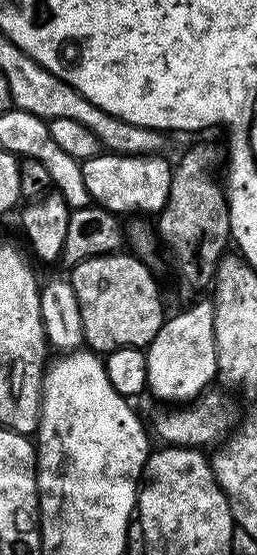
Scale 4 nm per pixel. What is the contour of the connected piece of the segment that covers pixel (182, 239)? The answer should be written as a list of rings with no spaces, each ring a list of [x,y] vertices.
[[[195,145],[183,153],[183,158],[174,162],[171,170],[171,182],[169,183],[169,199],[165,207],[157,214],[157,237],[165,248],[171,252],[171,261],[179,272],[179,277],[187,285],[199,285],[202,281],[210,282],[215,272],[216,265],[228,252],[230,233],[229,207],[224,193],[224,186],[220,178],[214,177],[211,172],[215,164],[221,161],[221,149],[215,145]]]

